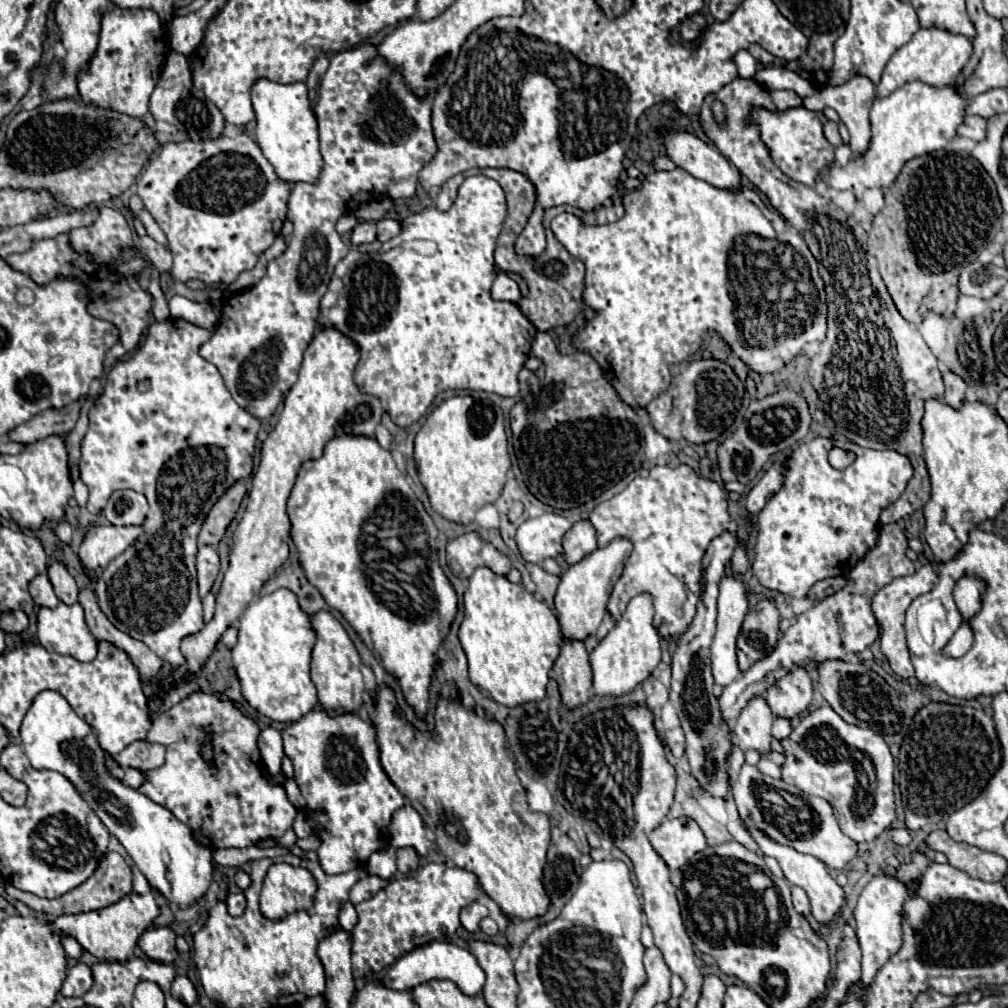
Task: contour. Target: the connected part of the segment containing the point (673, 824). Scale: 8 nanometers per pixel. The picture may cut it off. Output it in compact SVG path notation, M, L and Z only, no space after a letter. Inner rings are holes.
M691 818L663 820L661 826L649 834L649 840L669 870L679 870L693 854L707 846L701 828Z

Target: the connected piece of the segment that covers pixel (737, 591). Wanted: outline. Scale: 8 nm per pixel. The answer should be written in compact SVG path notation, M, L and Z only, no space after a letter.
M725 576L719 586L719 616L717 616L717 634L711 644L711 668L713 668L713 678L715 684L719 686L729 686L729 682L737 680L741 676L737 668L737 656L735 656L735 642L737 634L741 632L741 622L745 620L747 614L747 596L745 596L745 586L735 578L735 576Z

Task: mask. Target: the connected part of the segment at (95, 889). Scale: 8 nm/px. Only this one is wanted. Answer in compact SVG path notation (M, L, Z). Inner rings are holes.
M109 852L101 862L99 862L99 868L95 870L95 874L83 882L81 886L73 888L71 892L59 896L59 898L39 898L35 894L29 894L29 892L21 892L17 890L13 884L5 884L5 890L7 890L7 896L15 902L23 902L27 908L35 910L37 914L47 914L47 916L63 916L63 914L79 914L79 912L91 912L91 910L99 910L99 908L105 908L109 904L115 904L117 900L121 900L123 896L127 896L131 892L131 882L133 882L133 872L131 872L131 866L125 862L125 858L117 852Z

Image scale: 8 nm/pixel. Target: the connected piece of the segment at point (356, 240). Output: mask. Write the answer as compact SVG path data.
M359 222L353 228L353 236L351 236L353 246L365 244L365 242L373 242L373 240L375 240L375 224L373 222Z

